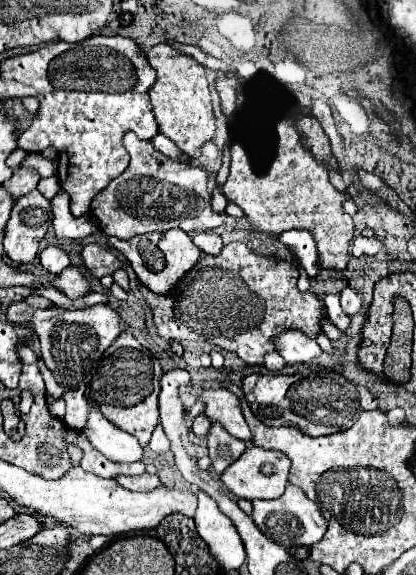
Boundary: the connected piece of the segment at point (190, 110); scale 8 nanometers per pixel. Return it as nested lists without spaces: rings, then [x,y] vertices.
[[[158,44],[152,50],[148,50],[148,60],[158,74],[158,80],[150,90],[150,102],[160,132],[172,142],[176,142],[176,146],[190,158],[200,158],[202,146],[214,138],[216,130],[206,68],[198,64],[192,56],[186,56],[168,44]]]

